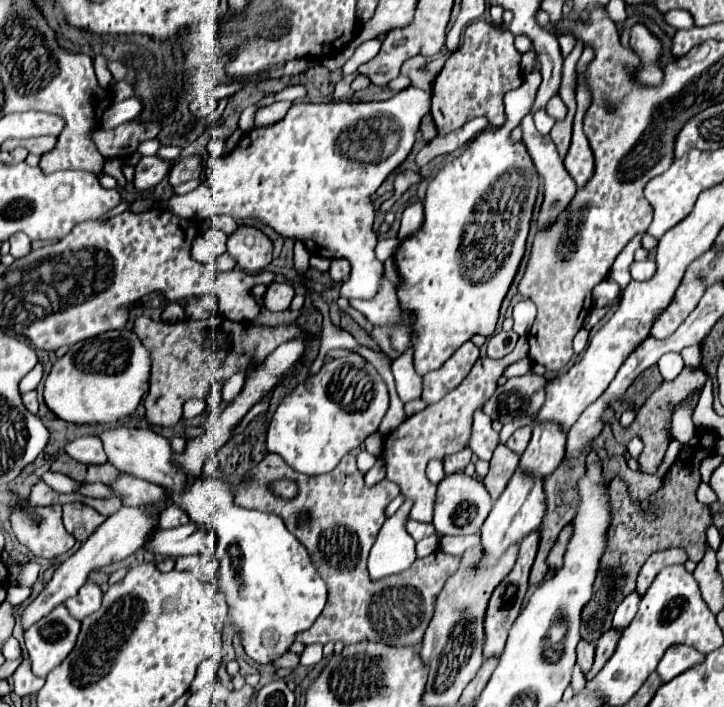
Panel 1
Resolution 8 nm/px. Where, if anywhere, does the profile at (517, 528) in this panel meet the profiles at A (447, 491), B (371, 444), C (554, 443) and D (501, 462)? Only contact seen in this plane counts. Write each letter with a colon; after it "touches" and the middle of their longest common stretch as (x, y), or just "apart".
A: touches (486, 517)
B: apart
C: touches (531, 473)
D: touches (506, 484)

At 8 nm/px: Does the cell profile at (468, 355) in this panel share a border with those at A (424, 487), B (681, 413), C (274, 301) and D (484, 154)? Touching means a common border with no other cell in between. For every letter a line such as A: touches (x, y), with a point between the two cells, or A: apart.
A: touches (457, 385)
B: apart
C: apart
D: touches (446, 360)

